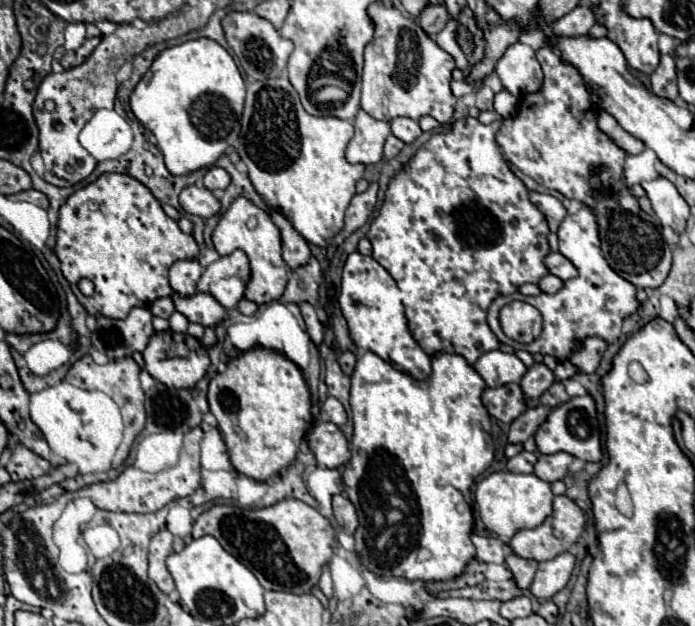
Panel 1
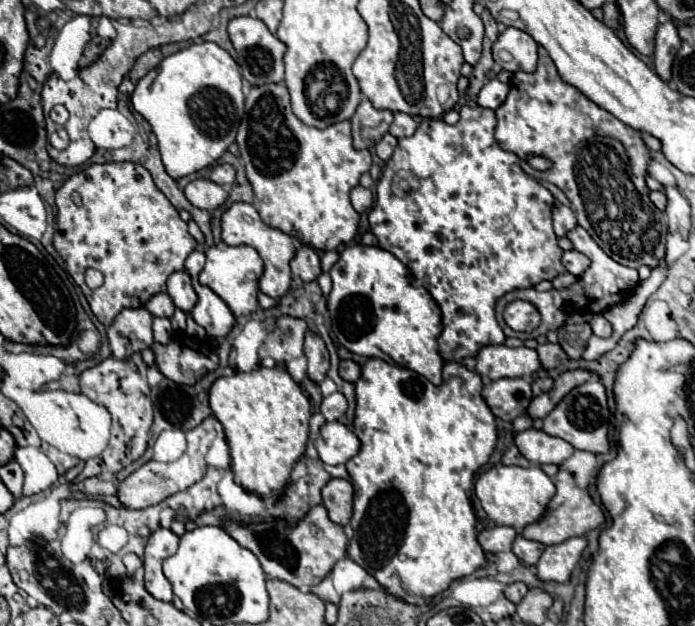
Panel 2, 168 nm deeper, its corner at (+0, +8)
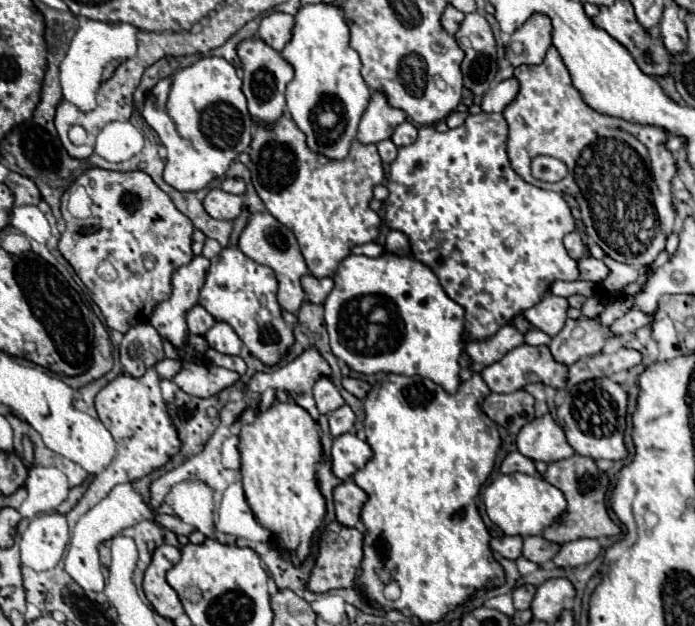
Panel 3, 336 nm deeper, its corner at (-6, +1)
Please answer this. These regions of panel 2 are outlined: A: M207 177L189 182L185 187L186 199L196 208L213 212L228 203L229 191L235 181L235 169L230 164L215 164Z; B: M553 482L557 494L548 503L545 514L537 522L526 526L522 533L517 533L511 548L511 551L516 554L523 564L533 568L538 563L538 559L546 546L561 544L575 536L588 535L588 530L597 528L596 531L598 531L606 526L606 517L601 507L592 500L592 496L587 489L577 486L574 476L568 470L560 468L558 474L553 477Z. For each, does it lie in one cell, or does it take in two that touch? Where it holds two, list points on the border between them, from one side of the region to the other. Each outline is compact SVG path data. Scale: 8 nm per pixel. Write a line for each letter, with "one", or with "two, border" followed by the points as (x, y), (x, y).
A: two, border (207, 176), (209, 179), (227, 188)
B: two, border (521, 533), (530, 539), (540, 541), (545, 546)

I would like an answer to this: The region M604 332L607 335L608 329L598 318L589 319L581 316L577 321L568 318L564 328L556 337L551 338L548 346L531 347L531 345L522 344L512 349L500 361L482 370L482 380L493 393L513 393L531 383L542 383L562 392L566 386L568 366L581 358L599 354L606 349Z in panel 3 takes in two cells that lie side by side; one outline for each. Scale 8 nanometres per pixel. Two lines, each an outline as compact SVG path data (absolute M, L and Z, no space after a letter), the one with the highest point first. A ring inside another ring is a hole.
M581 316L577 321L568 318L564 328L551 338L547 347L557 363L570 366L581 358L604 351L604 332L607 335L608 329L598 318Z
M522 344L506 353L500 361L488 365L482 370L481 376L493 393L513 393L531 383L542 383L562 392L566 386L568 366L557 363L547 346L531 347Z

